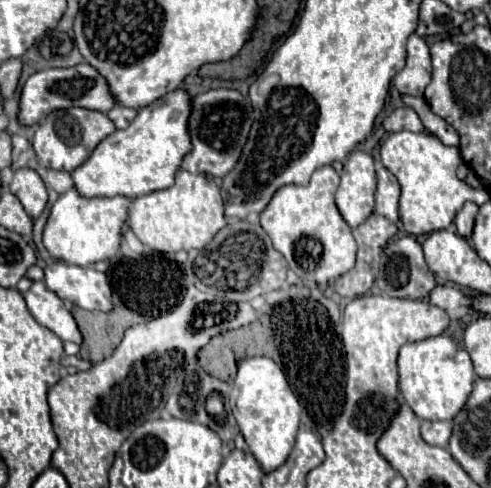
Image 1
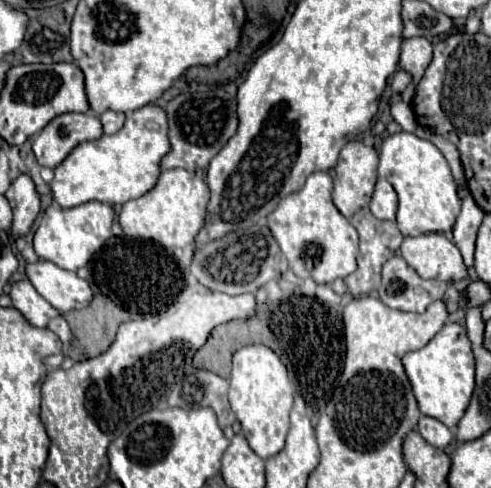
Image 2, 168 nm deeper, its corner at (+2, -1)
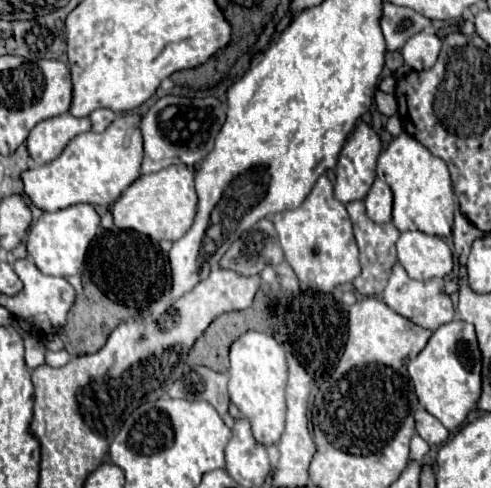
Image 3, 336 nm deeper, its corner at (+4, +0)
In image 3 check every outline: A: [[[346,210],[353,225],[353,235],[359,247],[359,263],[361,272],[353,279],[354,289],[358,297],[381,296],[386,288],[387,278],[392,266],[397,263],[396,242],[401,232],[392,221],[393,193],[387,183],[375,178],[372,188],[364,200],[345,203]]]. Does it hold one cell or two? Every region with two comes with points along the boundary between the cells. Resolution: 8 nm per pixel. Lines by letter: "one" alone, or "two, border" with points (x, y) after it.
A: two, border (364, 200), (365, 212), (371, 220), (379, 223), (390, 222)

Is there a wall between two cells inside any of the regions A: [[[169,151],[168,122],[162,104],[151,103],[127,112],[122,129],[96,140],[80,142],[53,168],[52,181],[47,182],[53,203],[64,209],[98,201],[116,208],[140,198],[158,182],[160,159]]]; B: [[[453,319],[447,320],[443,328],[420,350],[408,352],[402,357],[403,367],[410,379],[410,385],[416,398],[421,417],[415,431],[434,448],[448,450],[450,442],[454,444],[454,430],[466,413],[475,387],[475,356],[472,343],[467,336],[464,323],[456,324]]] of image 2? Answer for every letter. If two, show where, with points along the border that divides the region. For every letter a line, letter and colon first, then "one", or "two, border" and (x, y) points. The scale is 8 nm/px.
A: one
B: two, border (421, 415), (425, 414), (436, 417), (453, 430)

